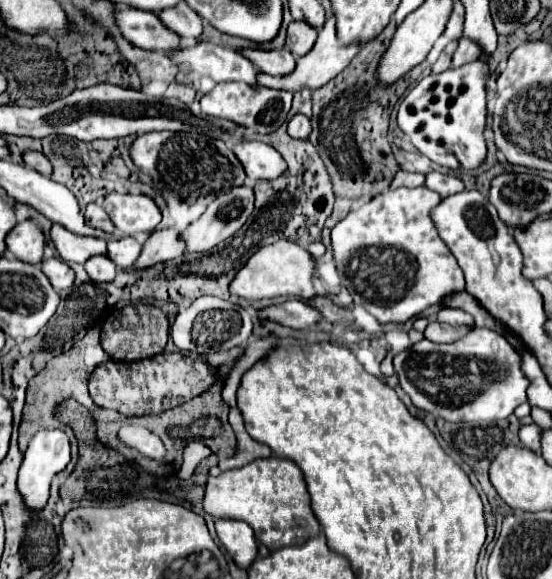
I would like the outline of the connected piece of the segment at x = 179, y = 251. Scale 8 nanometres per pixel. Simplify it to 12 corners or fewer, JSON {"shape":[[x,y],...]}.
{"shape":[[175,228],[155,230],[143,244],[135,268],[183,256],[185,242]]}

